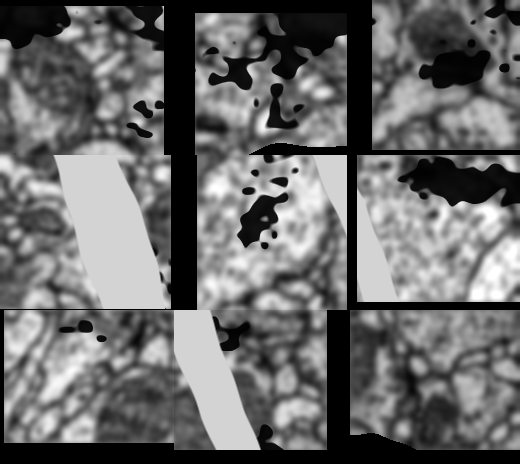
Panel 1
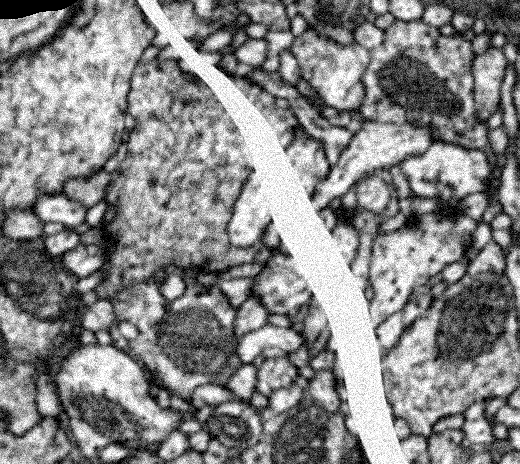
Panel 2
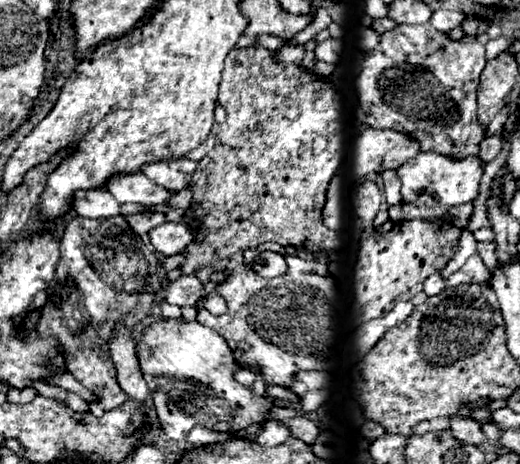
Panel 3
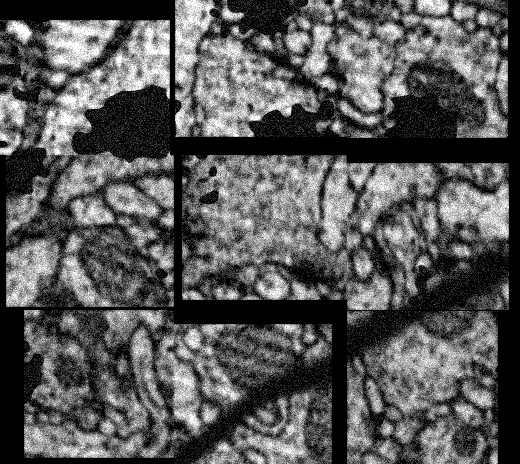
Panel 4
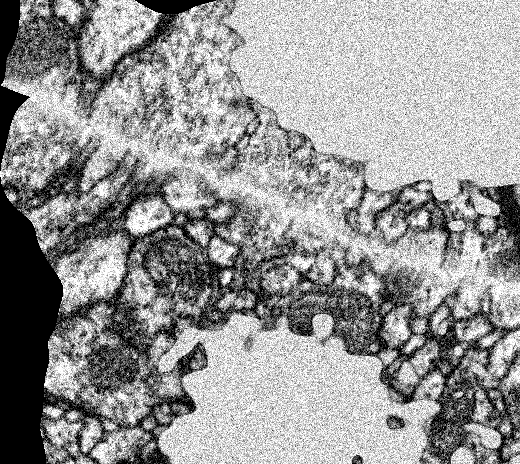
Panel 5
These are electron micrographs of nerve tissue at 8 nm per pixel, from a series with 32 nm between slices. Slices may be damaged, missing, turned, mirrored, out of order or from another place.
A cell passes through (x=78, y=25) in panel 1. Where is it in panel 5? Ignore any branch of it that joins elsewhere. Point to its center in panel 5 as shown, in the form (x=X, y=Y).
(x=202, y=232)

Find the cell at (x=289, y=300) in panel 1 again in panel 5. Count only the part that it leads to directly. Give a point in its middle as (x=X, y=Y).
(x=180, y=193)

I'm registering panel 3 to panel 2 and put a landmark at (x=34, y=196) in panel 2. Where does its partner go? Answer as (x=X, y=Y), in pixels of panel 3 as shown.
(x=111, y=178)

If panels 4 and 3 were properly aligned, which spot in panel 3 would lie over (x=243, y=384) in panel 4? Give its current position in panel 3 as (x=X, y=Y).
(x=277, y=347)

